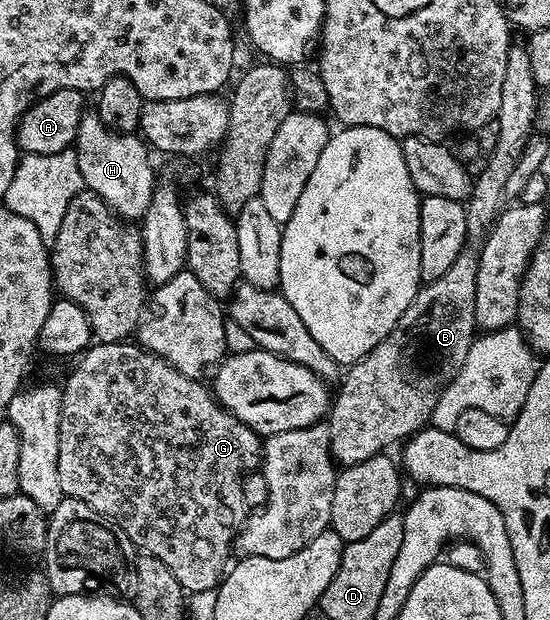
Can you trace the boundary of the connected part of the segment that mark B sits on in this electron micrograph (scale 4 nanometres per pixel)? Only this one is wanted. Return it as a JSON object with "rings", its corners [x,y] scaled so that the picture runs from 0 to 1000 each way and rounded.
{"rings":[[[844,408],[816,427],[809,447],[764,461],[744,498],[722,524],[660,579],[636,587],[615,619],[616,639],[607,639],[598,656],[598,711],[602,737],[618,755],[649,750],[671,737],[702,729],[709,715],[738,710],[785,681],[791,655],[800,655],[805,629],[827,613],[845,569],[853,569],[856,548],[865,545],[864,487],[867,485],[867,434],[871,419],[862,410]]]}

